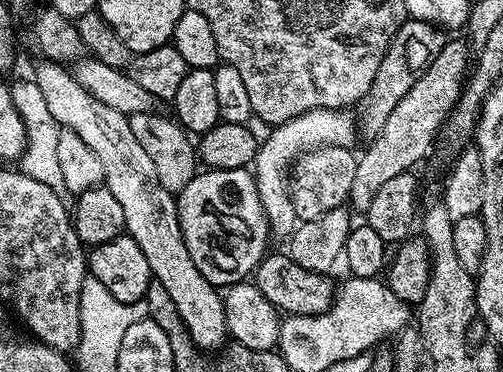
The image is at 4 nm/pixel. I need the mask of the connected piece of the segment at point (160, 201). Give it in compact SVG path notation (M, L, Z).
M41 61L35 82L57 126L71 133L79 133L79 137L95 152L95 157L99 157L105 174L104 186L115 193L119 206L123 208L125 231L133 238L135 245L143 249L150 276L161 283L167 293L171 293L171 301L175 301L175 309L188 329L191 341L202 349L220 348L227 339L222 292L209 283L207 277L199 273L195 261L191 261L191 253L187 253L179 225L174 192L159 185L155 164L151 157L147 157L147 149L135 141L135 133L131 133L126 115L93 97L79 81L75 81L72 70L60 62Z

